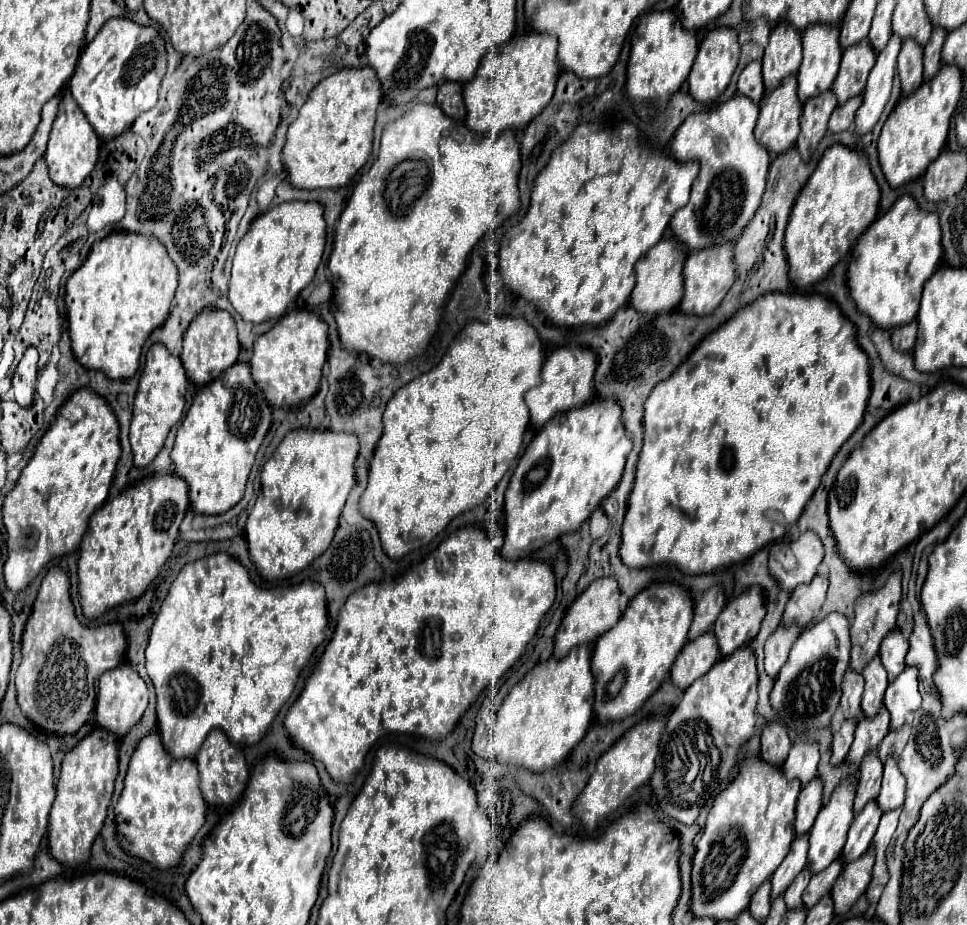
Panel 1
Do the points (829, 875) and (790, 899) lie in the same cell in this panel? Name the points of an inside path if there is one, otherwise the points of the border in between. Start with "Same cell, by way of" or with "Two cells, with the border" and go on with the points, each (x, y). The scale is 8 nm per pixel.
Two cells, with the border (804, 907), (802, 895), (804, 894), (805, 888), (807, 888), (809, 882), (811, 881), (811, 878), (814, 875)

